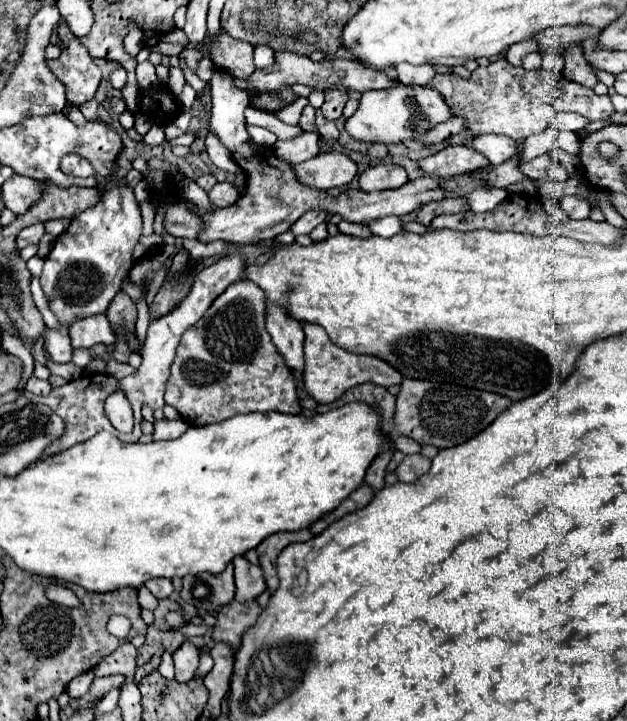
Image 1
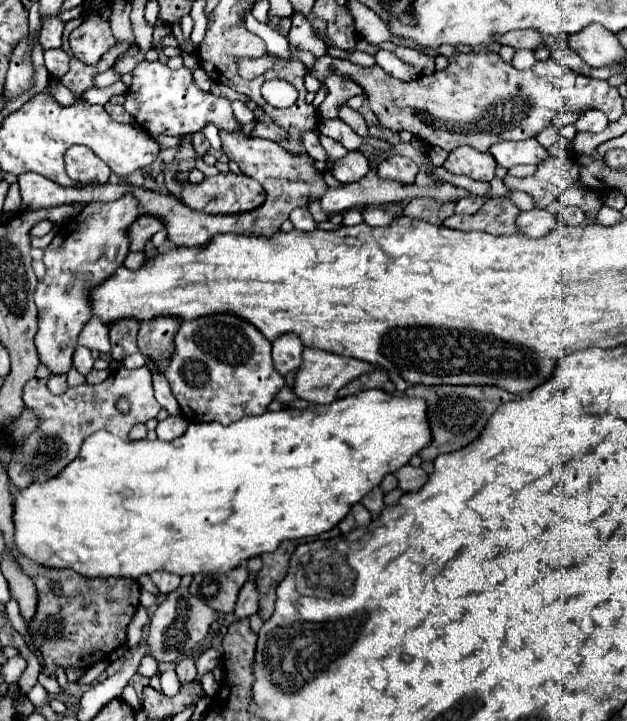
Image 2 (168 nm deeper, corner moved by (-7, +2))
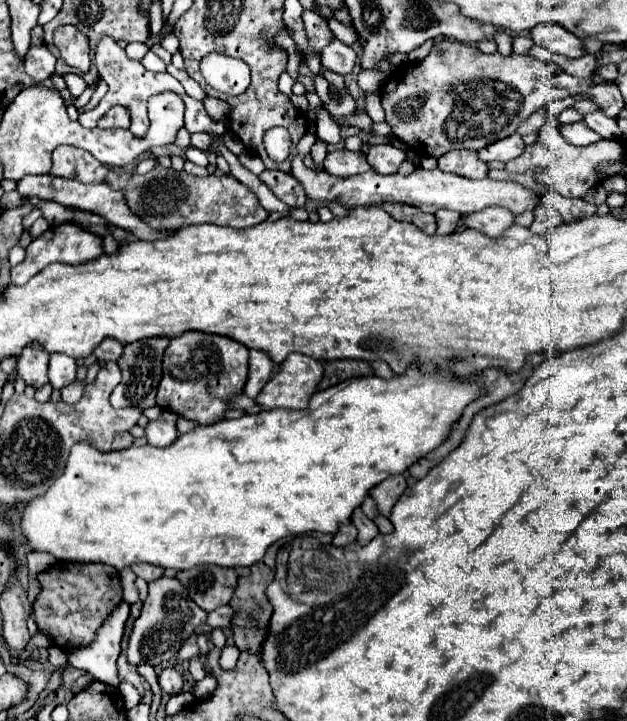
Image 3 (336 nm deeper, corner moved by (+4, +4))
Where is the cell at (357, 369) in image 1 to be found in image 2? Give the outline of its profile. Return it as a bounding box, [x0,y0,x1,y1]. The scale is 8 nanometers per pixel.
[293,350,375,404]

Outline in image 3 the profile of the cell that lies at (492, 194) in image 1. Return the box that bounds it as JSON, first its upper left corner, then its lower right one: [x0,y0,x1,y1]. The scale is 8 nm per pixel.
[436,210,460,234]

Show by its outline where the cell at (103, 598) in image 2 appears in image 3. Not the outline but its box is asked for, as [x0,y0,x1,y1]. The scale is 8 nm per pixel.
[34,562,122,654]

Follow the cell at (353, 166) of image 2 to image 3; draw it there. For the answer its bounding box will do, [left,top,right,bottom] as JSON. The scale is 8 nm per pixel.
[324,148,370,178]

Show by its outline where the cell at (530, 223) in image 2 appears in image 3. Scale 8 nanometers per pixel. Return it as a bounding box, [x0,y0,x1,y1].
[464,206,516,238]

